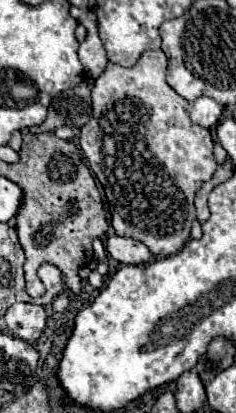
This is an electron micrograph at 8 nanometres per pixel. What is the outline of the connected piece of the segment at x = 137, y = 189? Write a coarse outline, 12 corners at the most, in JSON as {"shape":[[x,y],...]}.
{"shape":[[167,57],[107,63],[79,143],[113,229],[189,241],[217,169]]}

